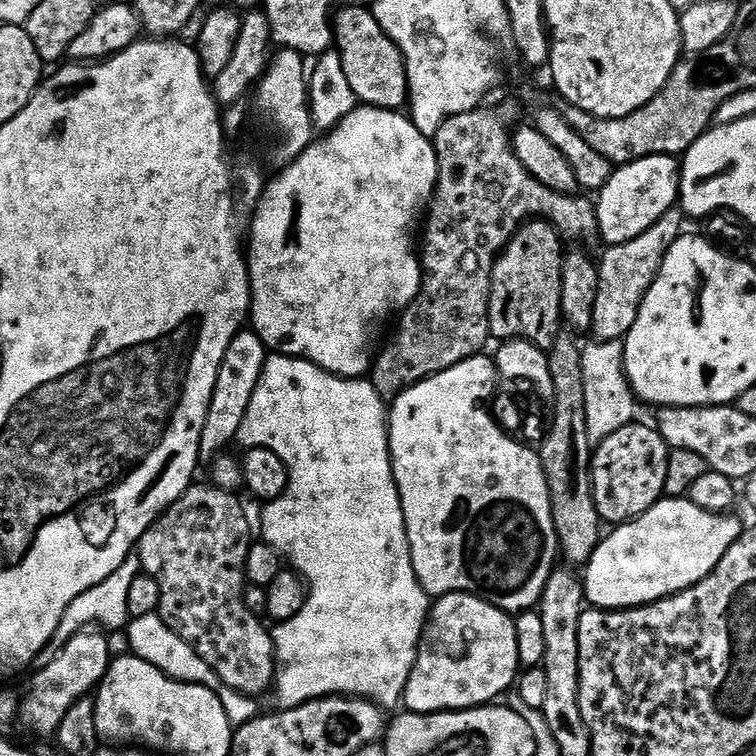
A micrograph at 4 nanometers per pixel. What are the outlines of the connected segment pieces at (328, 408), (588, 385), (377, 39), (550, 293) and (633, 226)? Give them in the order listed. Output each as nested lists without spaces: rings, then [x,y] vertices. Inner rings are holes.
[[[269,355],[266,366],[262,370],[262,378],[258,378],[258,390],[254,390],[254,398],[250,398],[250,410],[246,410],[246,418],[242,418],[242,426],[238,430],[236,440],[244,443],[245,449],[265,448],[274,450],[288,471],[288,485],[278,498],[267,501],[263,505],[264,513],[258,520],[258,532],[263,543],[270,545],[285,561],[290,563],[291,571],[300,573],[308,586],[306,606],[294,614],[284,624],[276,624],[272,632],[272,643],[276,645],[276,692],[277,709],[297,708],[311,700],[320,700],[323,696],[358,696],[361,700],[370,700],[378,707],[391,710],[399,709],[404,699],[406,682],[410,682],[410,670],[414,670],[416,647],[420,645],[420,633],[430,611],[430,597],[418,582],[414,574],[414,562],[410,554],[410,542],[406,534],[406,522],[402,514],[402,502],[398,494],[398,486],[394,482],[394,470],[388,445],[388,414],[385,397],[373,386],[371,379],[361,378],[347,380],[341,376],[322,370],[317,364],[308,360],[300,360],[297,356]]]
[[[602,340],[584,344],[582,358],[582,390],[586,390],[586,434],[593,446],[610,434],[637,419],[638,401],[624,373],[624,346],[618,340]]]
[[[367,7],[342,8],[334,16],[334,48],[342,58],[342,70],[346,70],[350,90],[354,90],[361,105],[369,108],[385,108],[391,112],[403,109],[408,102],[408,75],[398,46],[378,26]]]
[[[547,220],[520,225],[496,258],[488,299],[488,331],[497,341],[525,340],[542,349],[551,348],[562,332],[562,237]]]
[[[647,156],[641,160],[631,160],[628,164],[619,165],[613,171],[610,182],[606,182],[606,186],[600,189],[594,200],[600,240],[606,242],[605,245],[608,246],[630,242],[638,238],[638,234],[650,230],[650,226],[654,226],[654,222],[658,222],[662,214],[673,211],[680,199],[680,165],[681,161],[675,156]]]

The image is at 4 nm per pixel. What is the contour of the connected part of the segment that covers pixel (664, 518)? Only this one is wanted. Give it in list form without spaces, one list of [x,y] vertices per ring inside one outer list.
[[[661,498],[653,508],[646,510],[646,514],[642,514],[637,520],[629,520],[626,524],[613,527],[609,531],[612,533],[609,536],[607,533],[601,539],[582,572],[587,603],[594,608],[623,610],[640,608],[655,600],[663,600],[666,596],[677,596],[705,580],[716,569],[726,550],[734,546],[741,531],[742,525],[732,514],[702,510],[686,498]]]

